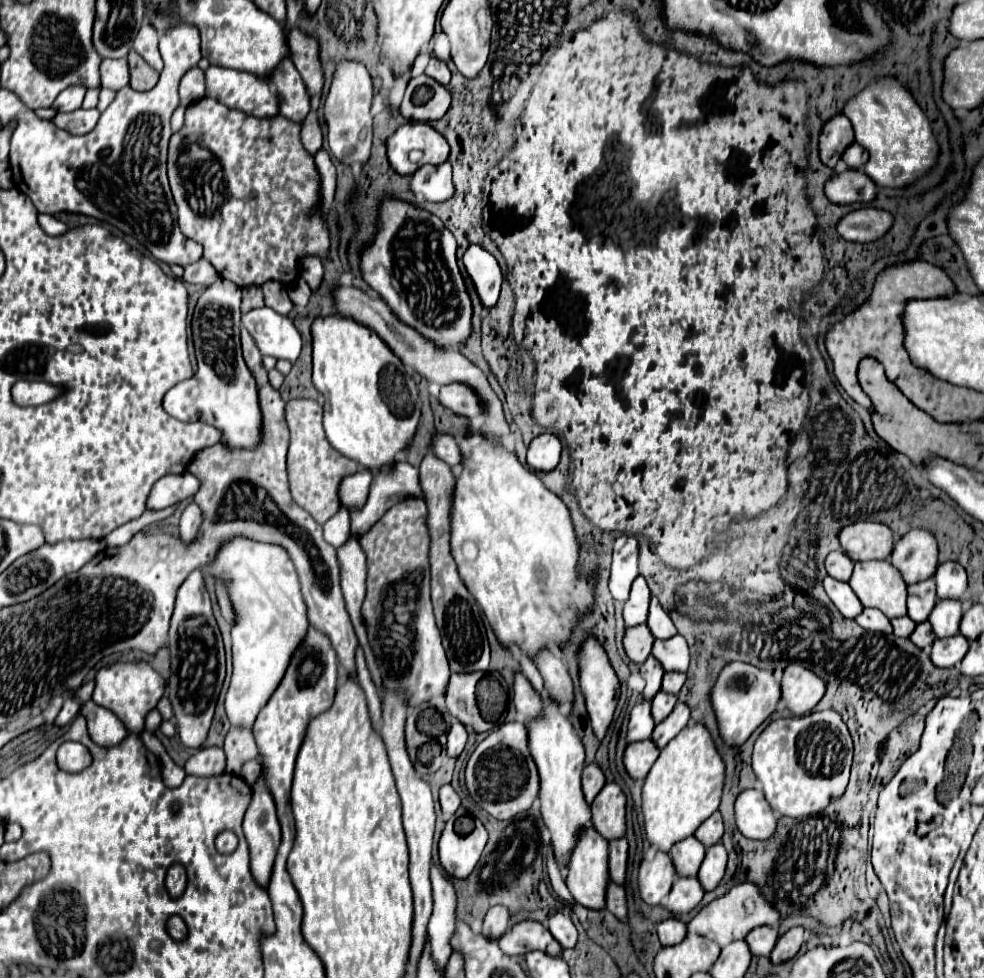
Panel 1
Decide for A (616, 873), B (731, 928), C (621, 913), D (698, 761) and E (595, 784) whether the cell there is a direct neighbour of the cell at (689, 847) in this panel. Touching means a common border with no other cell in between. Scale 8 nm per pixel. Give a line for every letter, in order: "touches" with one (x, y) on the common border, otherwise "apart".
A: apart
B: apart
C: apart
D: touches (679, 840)
E: apart

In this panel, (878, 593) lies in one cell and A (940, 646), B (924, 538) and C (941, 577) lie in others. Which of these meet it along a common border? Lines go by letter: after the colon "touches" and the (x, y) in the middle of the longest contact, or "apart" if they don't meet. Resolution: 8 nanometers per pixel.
A: apart
B: touches (898, 570)
C: apart

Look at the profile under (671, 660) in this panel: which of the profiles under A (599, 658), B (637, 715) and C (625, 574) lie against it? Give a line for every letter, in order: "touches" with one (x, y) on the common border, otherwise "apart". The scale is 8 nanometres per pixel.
A: apart
B: apart
C: apart

